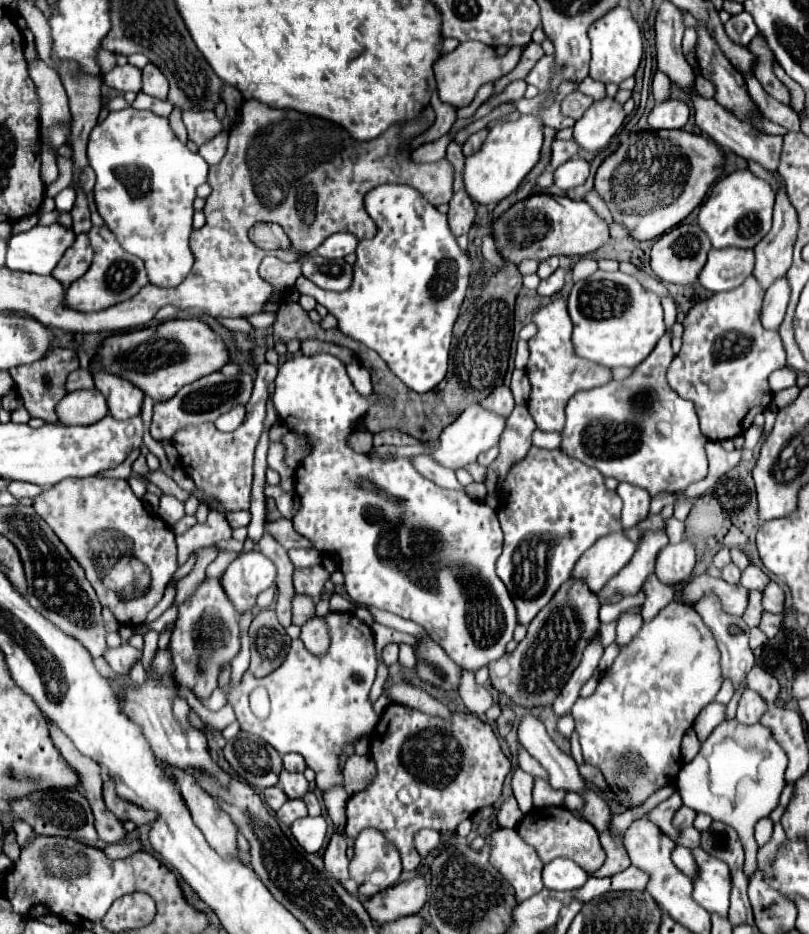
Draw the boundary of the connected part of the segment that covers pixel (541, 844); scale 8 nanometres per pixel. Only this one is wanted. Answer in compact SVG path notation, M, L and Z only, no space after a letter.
M534 807L516 827L518 835L536 849L542 863L548 863L556 857L568 857L574 863L578 863L586 873L594 873L604 863L606 855L598 841L596 829L588 821L578 819L572 811L564 807L544 807L544 809Z

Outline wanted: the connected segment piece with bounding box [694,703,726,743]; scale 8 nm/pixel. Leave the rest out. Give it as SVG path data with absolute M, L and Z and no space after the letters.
M710 703L704 711L700 711L700 715L694 721L694 731L700 743L704 743L710 737L710 733L716 729L716 725L724 721L724 709L726 707L720 703Z

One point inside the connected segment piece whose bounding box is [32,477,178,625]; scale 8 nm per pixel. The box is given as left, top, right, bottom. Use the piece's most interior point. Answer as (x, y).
(101, 521)

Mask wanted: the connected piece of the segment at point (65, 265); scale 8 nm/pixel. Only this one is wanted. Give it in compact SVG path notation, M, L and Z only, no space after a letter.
M82 233L82 235L76 235L76 241L66 249L64 257L60 259L60 263L54 267L52 275L64 285L68 287L70 283L74 283L76 279L80 279L90 263L92 263L92 257L94 257L94 251L90 247L90 241L88 241L88 235Z

